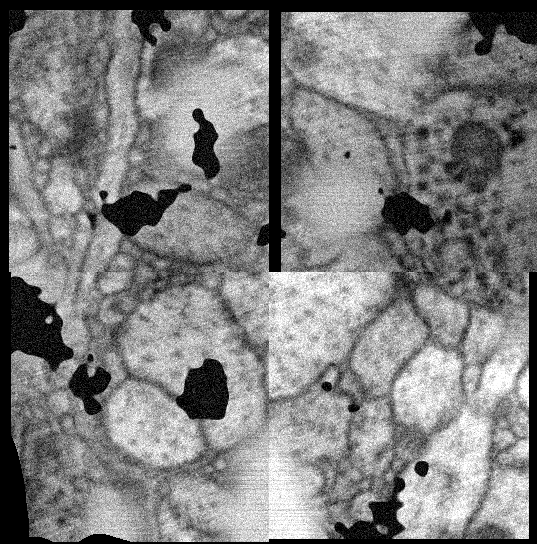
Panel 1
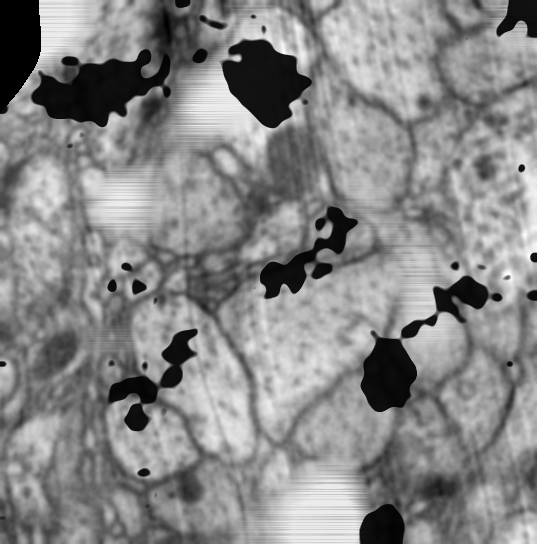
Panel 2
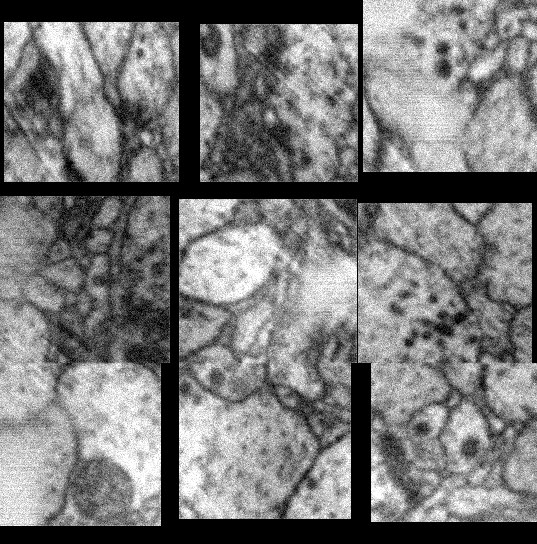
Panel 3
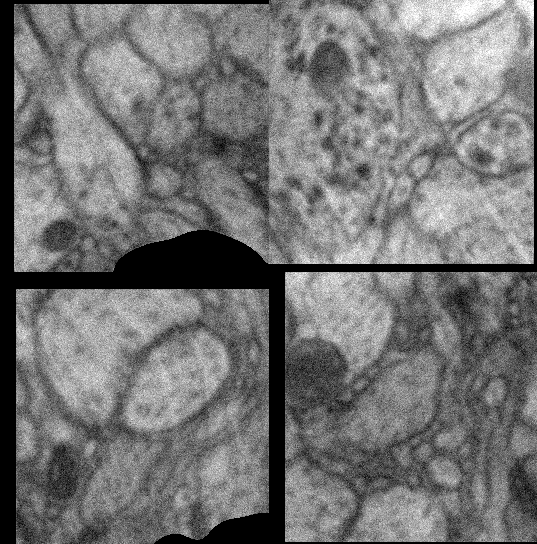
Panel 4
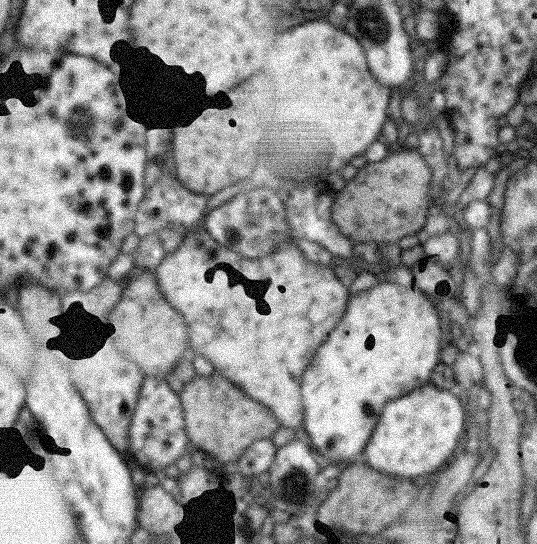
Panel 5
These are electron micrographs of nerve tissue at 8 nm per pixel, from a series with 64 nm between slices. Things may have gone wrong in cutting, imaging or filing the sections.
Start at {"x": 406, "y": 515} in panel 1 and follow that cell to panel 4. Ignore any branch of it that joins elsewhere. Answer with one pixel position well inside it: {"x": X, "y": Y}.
{"x": 100, "y": 176}

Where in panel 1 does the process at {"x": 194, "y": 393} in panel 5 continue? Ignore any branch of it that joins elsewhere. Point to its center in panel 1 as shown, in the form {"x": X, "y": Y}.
{"x": 311, "y": 430}

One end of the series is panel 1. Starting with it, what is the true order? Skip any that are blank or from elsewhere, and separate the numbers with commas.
1, 4, 5, 3, 2

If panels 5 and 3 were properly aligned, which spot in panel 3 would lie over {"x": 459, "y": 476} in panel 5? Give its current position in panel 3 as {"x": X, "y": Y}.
{"x": 270, "y": 304}

